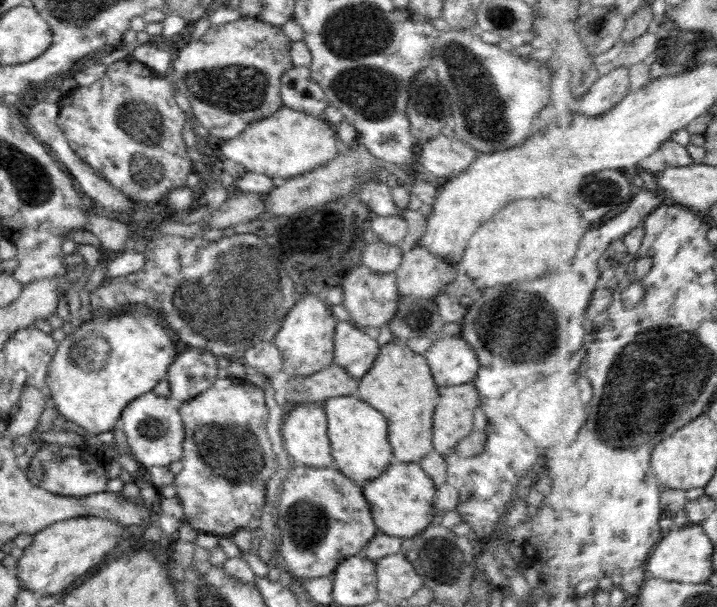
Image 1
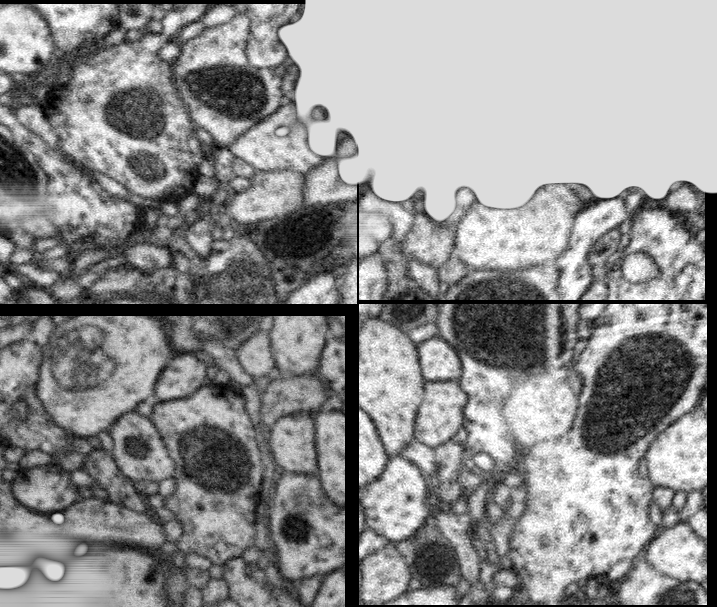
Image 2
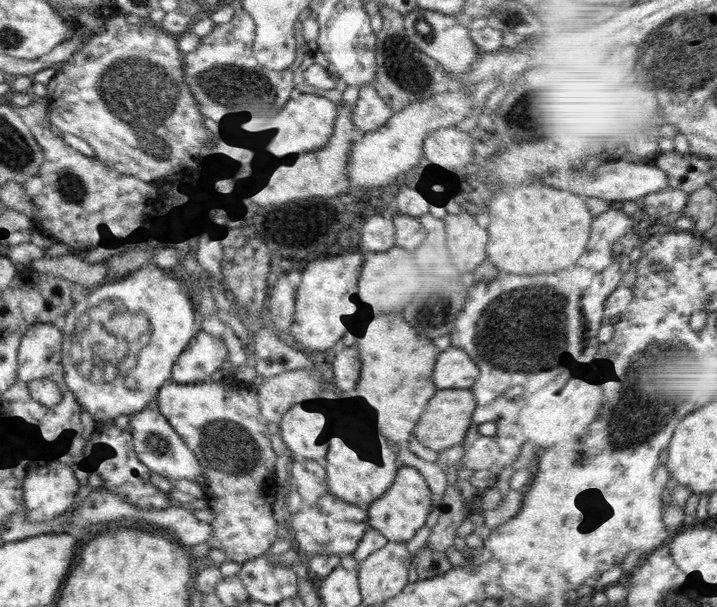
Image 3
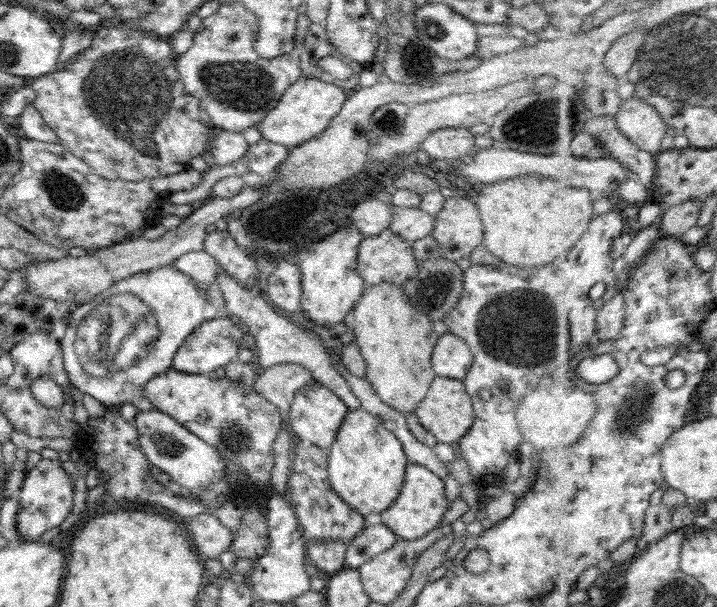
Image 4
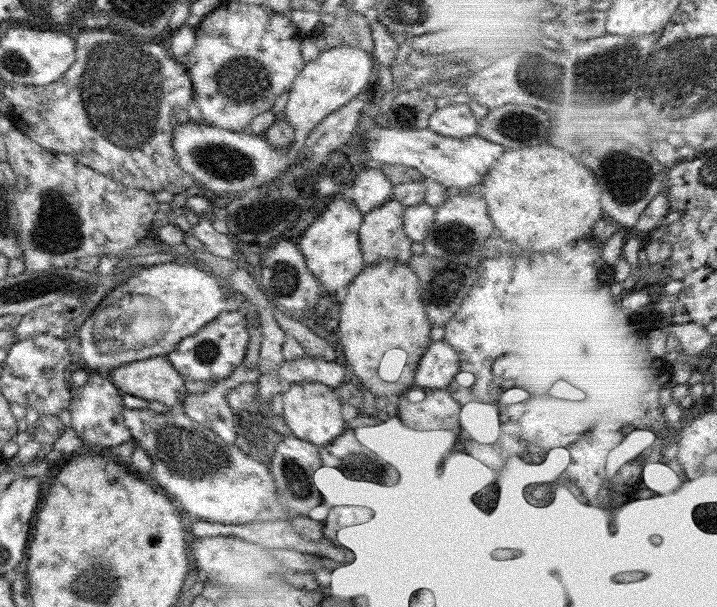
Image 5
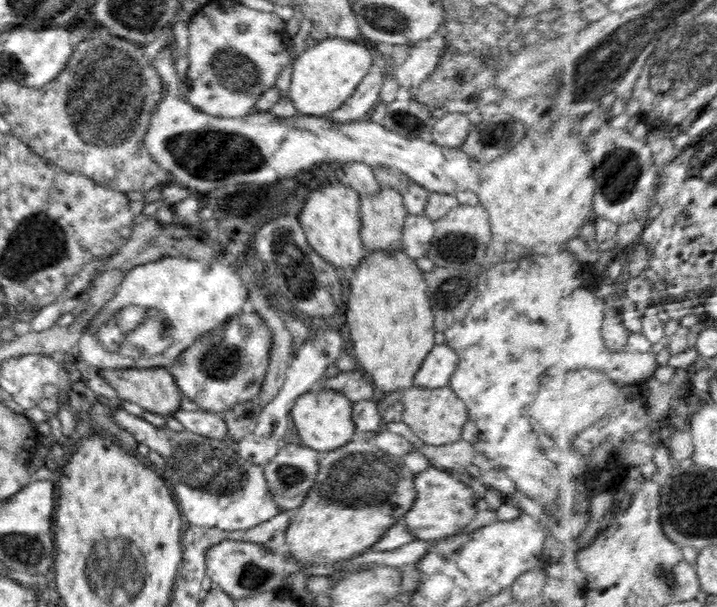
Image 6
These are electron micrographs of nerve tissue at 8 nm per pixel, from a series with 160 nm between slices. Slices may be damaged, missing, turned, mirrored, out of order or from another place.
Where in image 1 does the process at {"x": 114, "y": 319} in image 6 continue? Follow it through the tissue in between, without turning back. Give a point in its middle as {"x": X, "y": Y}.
{"x": 103, "y": 366}

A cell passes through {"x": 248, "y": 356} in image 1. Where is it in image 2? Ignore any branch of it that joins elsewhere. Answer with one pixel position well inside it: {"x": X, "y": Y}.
{"x": 256, "y": 356}

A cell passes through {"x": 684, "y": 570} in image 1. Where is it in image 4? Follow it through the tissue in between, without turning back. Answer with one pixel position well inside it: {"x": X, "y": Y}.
{"x": 712, "y": 559}

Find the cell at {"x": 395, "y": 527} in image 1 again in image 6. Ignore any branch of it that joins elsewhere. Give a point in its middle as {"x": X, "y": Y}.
{"x": 446, "y": 507}

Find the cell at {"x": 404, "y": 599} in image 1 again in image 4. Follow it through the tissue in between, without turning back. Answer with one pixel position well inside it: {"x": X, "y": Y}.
{"x": 385, "y": 576}

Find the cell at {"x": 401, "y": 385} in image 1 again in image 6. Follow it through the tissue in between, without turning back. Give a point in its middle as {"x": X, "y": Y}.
{"x": 391, "y": 322}

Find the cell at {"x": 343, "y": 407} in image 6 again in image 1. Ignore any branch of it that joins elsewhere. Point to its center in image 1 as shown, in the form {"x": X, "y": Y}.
{"x": 305, "y": 430}

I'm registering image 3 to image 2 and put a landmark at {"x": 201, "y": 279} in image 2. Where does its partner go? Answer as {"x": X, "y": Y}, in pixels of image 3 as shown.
{"x": 205, "y": 266}

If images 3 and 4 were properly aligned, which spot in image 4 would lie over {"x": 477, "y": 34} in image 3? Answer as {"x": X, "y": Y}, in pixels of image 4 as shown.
{"x": 497, "y": 44}

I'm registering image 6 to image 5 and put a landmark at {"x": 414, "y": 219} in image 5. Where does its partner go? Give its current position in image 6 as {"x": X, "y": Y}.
{"x": 411, "y": 230}

